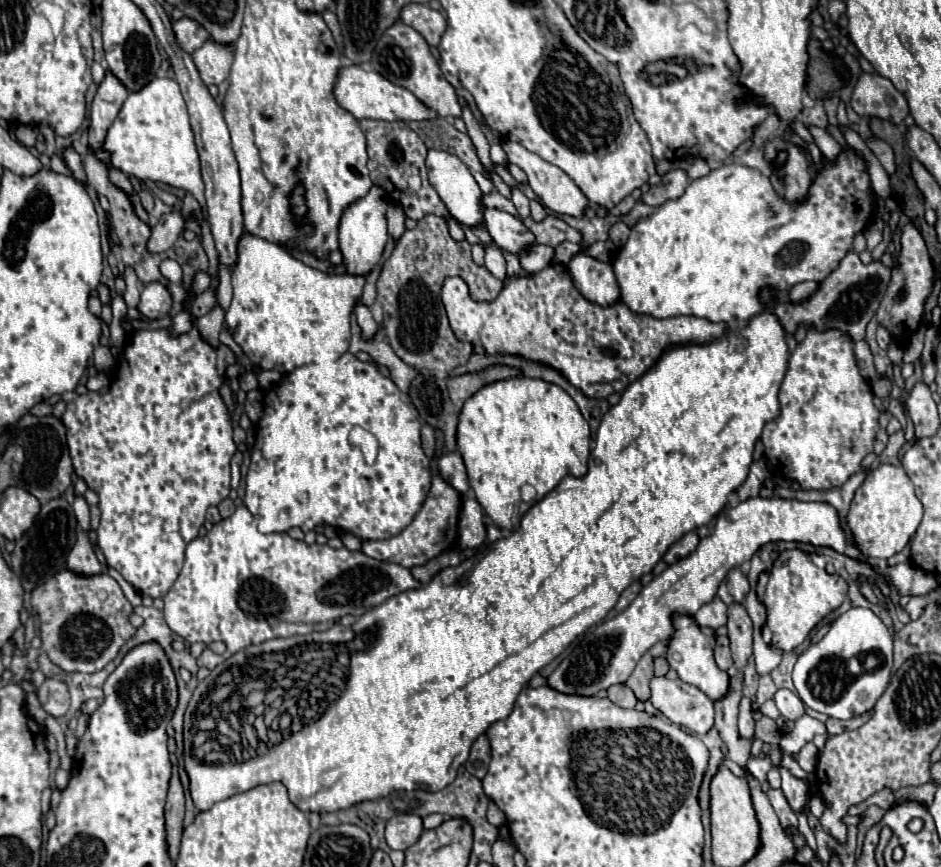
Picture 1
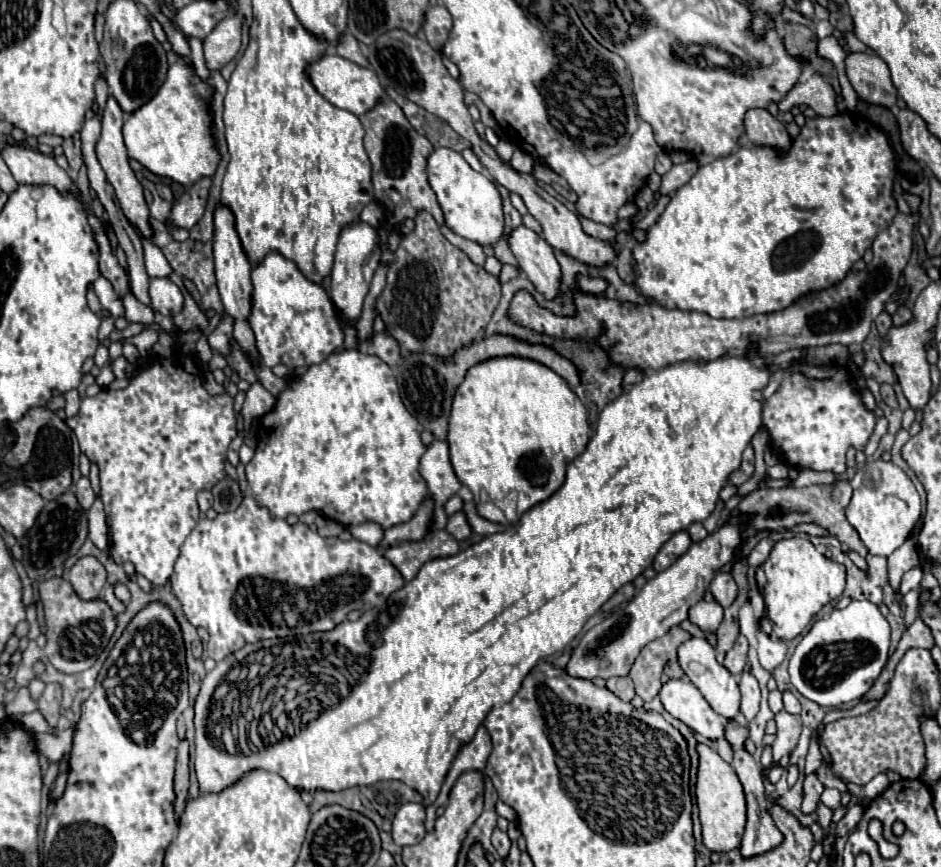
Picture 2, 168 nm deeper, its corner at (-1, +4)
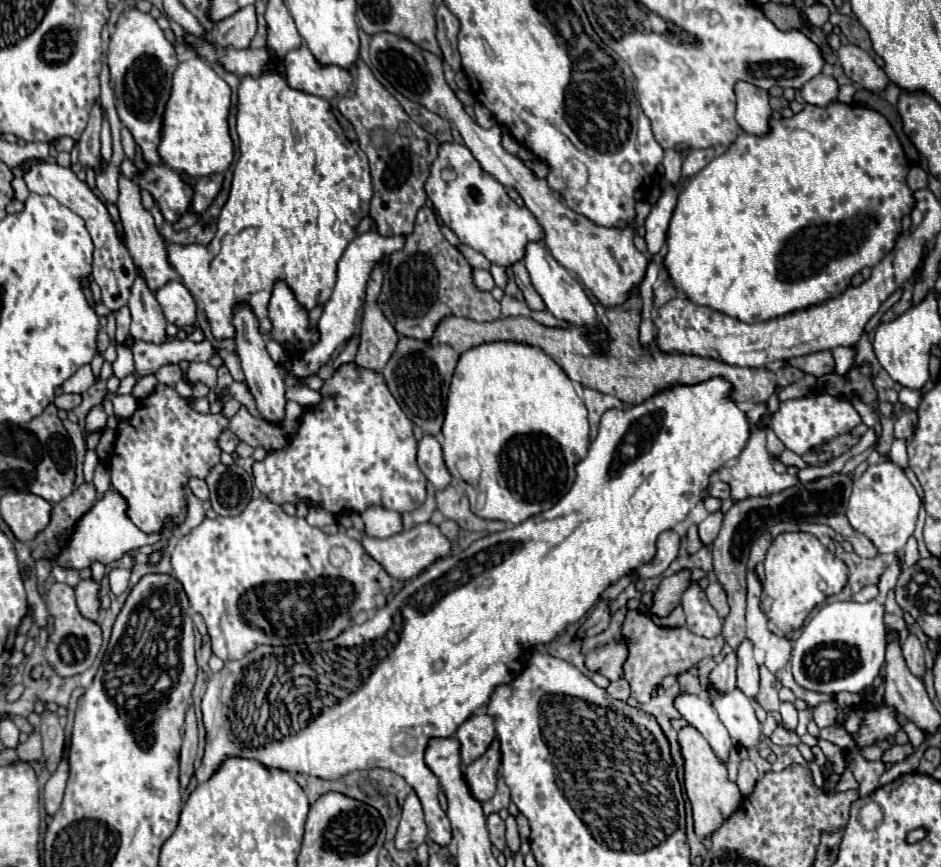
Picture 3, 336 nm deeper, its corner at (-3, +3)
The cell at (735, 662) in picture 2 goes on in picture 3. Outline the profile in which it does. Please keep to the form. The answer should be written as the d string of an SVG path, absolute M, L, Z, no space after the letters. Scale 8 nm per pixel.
M733 651L709 673L709 681L723 693L733 691L735 689L735 671L737 671L737 655Z

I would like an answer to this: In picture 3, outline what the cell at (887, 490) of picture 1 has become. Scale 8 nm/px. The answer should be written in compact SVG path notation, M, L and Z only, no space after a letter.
M881 461L869 465L867 471L853 483L847 519L855 531L871 539L879 553L897 553L905 547L907 539L915 531L919 507L921 499L911 481L907 479L905 471L891 461Z

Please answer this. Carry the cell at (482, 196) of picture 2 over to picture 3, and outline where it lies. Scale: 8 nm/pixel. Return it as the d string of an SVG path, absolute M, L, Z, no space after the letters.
M443 143L439 147L439 155L431 165L425 191L443 223L459 237L459 241L483 253L491 263L509 267L511 263L523 259L525 245L529 241L543 239L543 229L531 211L511 201L505 187L481 169L465 145Z

